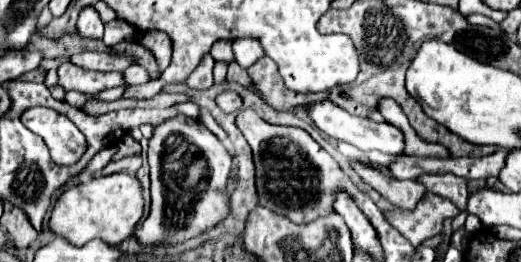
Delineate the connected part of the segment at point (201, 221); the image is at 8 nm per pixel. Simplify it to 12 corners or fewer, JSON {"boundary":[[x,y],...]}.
{"boundary":[[184,114],[148,144],[146,246],[230,214],[232,156]]}

